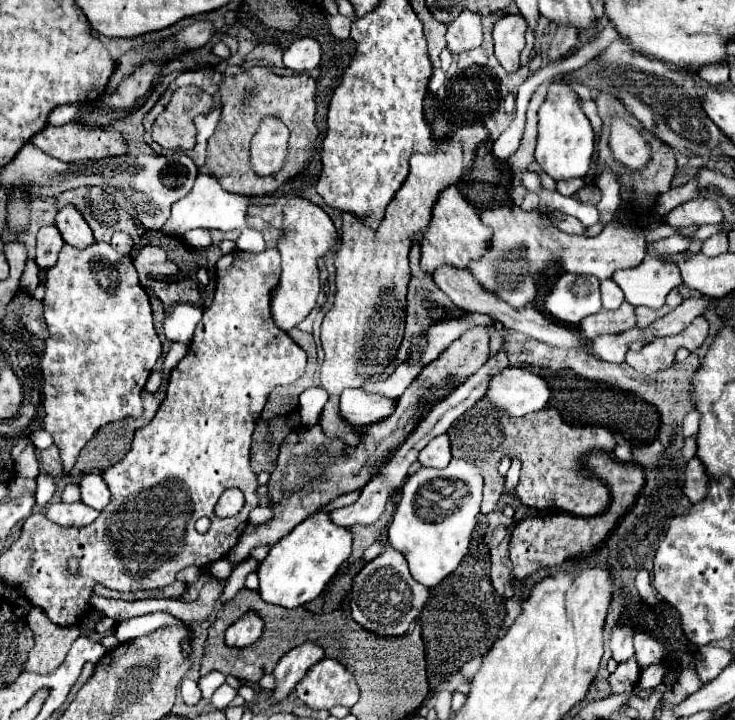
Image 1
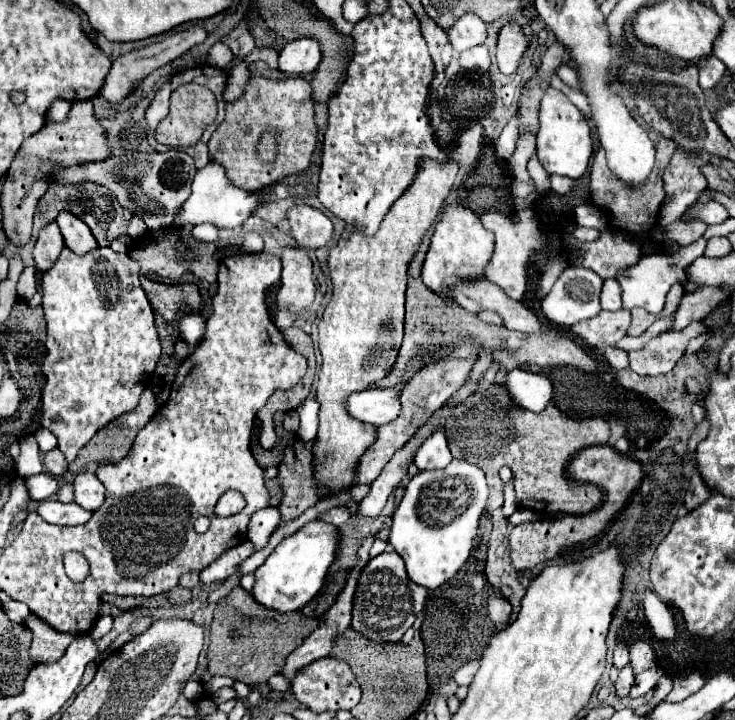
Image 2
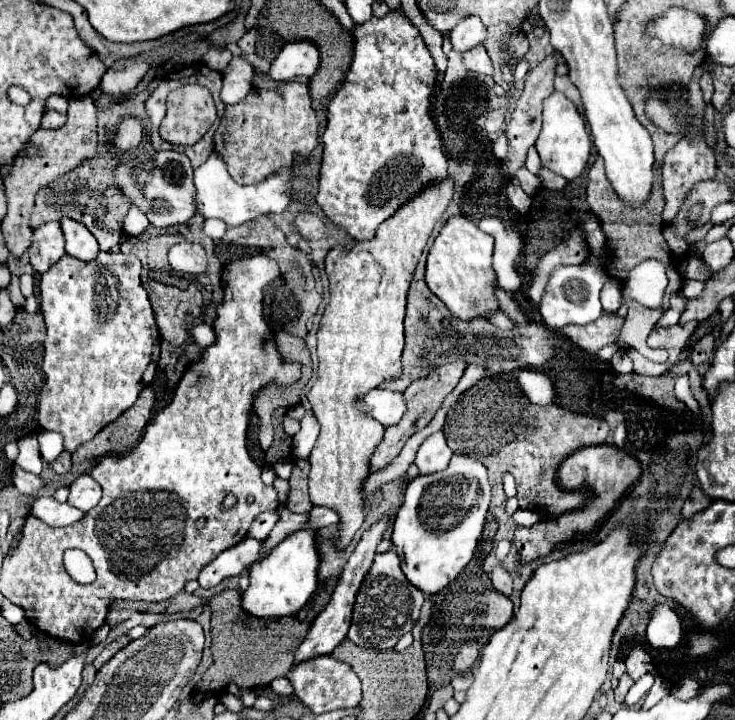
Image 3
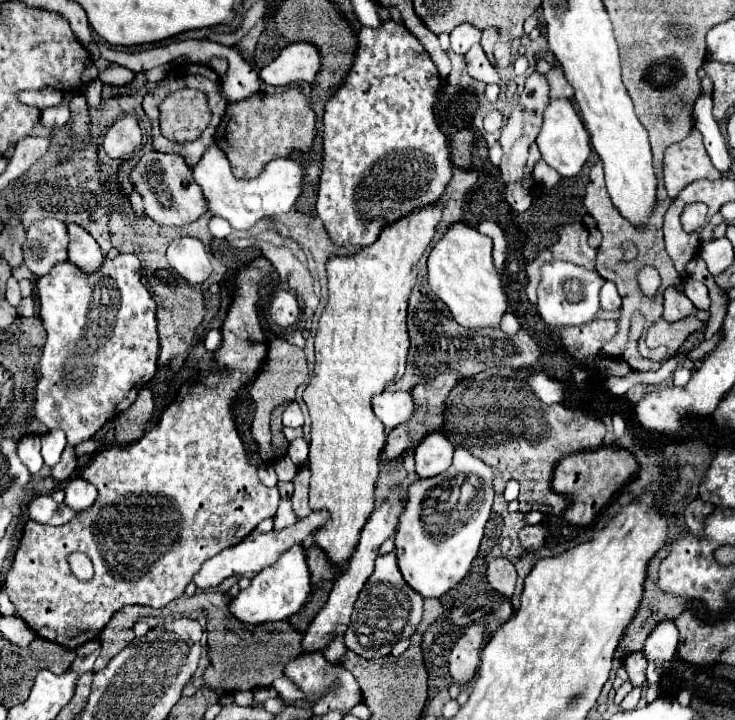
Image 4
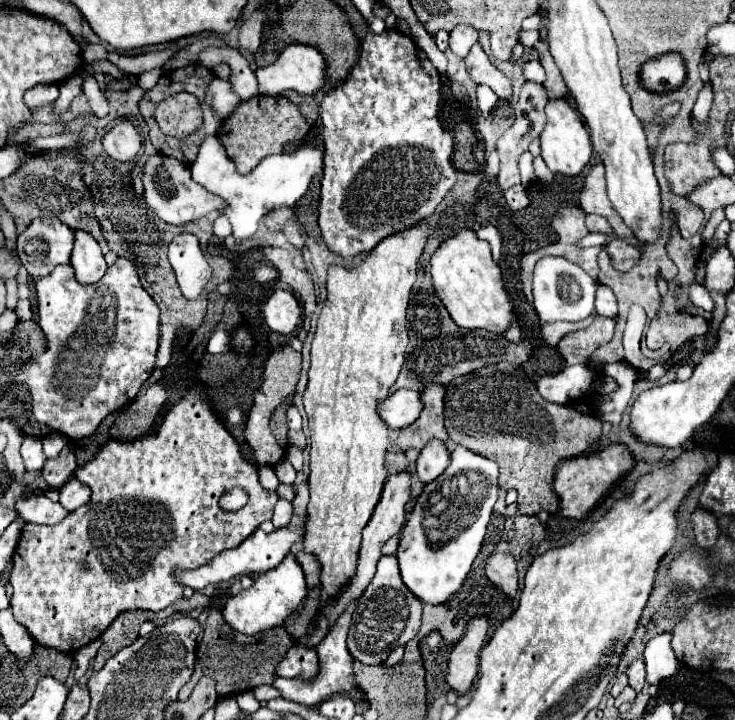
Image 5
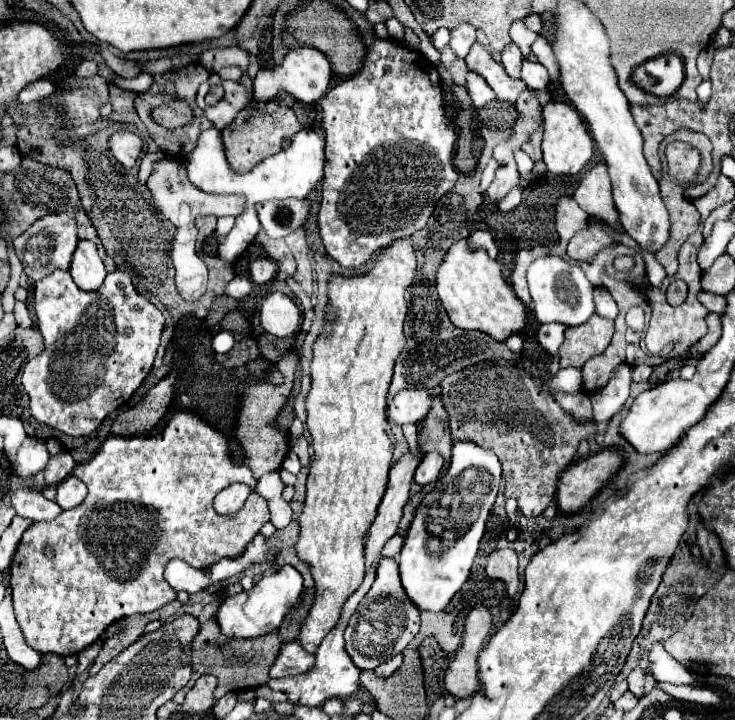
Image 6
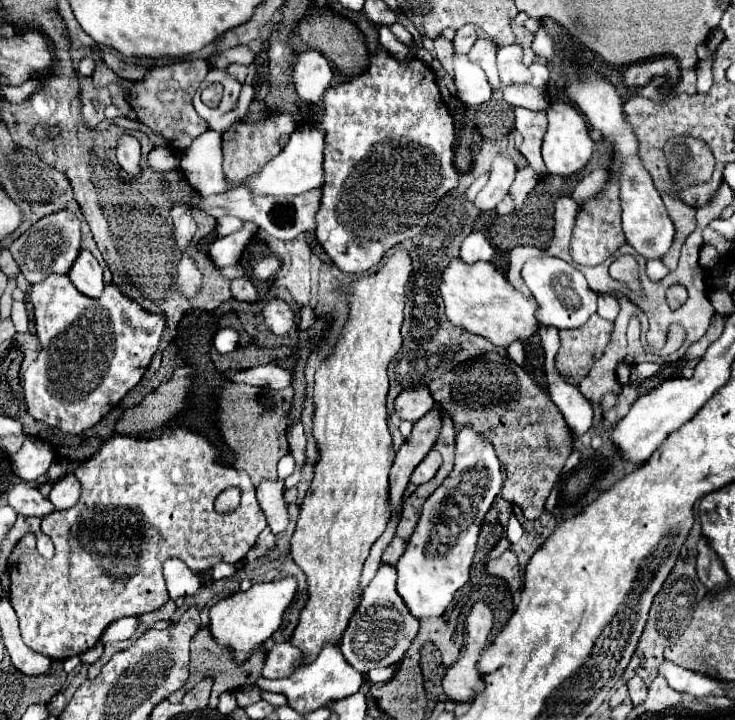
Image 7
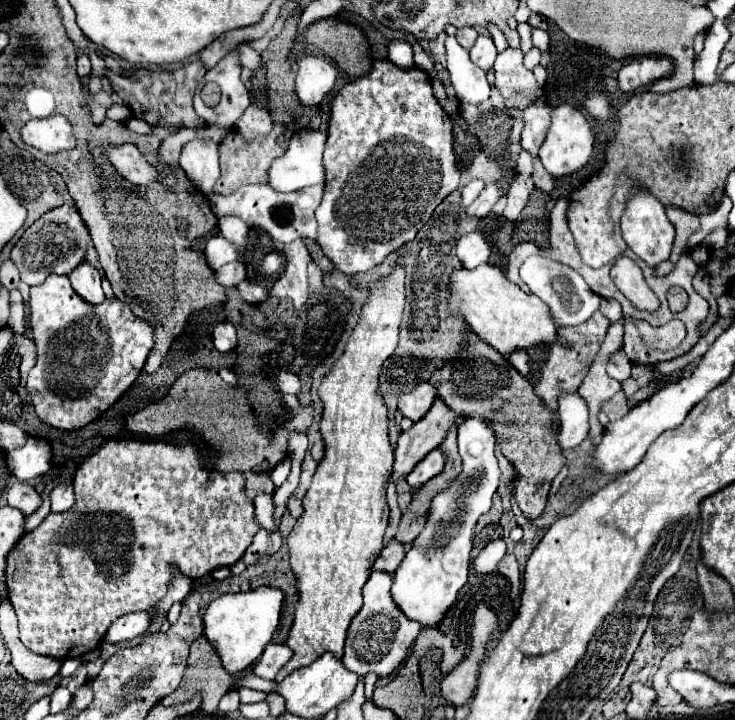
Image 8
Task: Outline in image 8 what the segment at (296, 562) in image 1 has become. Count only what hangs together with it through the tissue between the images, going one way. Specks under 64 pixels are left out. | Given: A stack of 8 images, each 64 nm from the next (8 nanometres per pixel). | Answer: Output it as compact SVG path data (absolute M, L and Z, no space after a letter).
M260 586L248 592L224 594L208 606L204 614L204 634L220 654L228 672L240 672L258 660L278 628L284 598L286 594L280 588Z

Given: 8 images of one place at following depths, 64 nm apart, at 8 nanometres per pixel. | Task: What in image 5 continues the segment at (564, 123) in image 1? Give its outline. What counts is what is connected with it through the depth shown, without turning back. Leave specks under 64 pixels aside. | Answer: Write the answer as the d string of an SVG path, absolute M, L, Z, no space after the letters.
M564 98L548 102L548 106L546 106L546 126L540 134L540 144L542 144L542 158L554 174L576 176L576 174L580 174L580 170L588 164L588 160L592 156L590 134L588 134L586 126L582 124L578 112Z

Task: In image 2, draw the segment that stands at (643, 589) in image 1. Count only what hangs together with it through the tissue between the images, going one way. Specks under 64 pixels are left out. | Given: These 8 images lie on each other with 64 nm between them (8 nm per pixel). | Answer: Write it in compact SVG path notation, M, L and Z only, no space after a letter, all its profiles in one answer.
M644 590L642 602L644 602L646 620L652 628L652 634L662 640L672 640L676 636L676 626L674 626L674 618L668 606L652 590Z

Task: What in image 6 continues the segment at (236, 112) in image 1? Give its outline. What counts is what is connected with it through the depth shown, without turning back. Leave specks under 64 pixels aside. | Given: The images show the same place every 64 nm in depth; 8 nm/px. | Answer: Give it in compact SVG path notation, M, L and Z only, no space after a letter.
M254 100L244 110L238 112L238 116L232 120L232 124L228 124L222 130L226 158L236 172L240 172L240 174L250 172L258 162L262 162L264 158L280 152L282 142L292 138L300 130L302 130L302 124L298 122L292 108L278 104L274 100L268 100L268 102L256 102Z

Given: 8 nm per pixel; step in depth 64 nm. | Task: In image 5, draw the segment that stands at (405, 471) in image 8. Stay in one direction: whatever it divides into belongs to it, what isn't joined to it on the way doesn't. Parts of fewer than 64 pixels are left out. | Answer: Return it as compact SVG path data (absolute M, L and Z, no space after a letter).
M402 472L402 474L394 474L390 476L390 480L384 484L384 492L382 492L382 498L380 502L376 504L376 510L370 518L370 522L366 524L364 532L362 532L362 546L360 546L360 552L358 552L358 566L356 566L356 572L352 576L352 582L348 582L348 586L344 586L330 602L328 606L324 606L324 618L328 620L328 630L332 630L332 626L336 624L336 620L340 618L340 614L356 600L360 598L360 594L364 592L364 588L368 586L368 582L374 578L374 572L376 572L376 562L378 558L382 556L382 544L396 536L400 532L400 528L404 526L404 518L406 518L406 504L410 502L410 472Z

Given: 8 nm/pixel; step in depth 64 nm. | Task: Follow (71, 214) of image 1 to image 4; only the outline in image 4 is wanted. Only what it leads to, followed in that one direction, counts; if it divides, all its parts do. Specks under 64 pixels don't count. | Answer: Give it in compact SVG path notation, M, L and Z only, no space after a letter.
M66 224L68 228L68 260L80 266L84 272L98 270L104 256L100 252L100 246L96 246L96 240L78 224Z

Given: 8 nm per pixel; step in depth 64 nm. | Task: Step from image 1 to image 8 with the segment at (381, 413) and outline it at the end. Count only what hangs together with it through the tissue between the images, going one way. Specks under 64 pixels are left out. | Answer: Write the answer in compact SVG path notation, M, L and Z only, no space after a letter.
M422 382L412 392L402 394L398 398L398 410L402 412L404 418L418 422L428 412L428 408L434 404L434 400L436 400L436 390L428 382Z

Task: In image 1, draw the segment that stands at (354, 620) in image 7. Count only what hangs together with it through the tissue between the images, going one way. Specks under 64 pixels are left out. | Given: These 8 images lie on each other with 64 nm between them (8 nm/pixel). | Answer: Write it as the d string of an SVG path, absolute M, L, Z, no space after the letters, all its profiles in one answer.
M386 548L378 558L364 564L364 568L354 578L350 592L352 618L366 630L380 636L400 636L406 634L410 622L422 612L428 600L428 588L416 582L408 570L406 558L394 550Z

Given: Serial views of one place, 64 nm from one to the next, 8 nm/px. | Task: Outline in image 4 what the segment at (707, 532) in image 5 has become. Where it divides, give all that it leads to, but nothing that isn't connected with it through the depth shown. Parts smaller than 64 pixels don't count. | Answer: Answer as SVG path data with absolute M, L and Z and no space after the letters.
M700 498L692 500L688 506L686 506L686 512L684 512L684 518L686 518L686 526L690 532L698 534L702 530L702 520L712 514L714 506L710 502L704 502Z

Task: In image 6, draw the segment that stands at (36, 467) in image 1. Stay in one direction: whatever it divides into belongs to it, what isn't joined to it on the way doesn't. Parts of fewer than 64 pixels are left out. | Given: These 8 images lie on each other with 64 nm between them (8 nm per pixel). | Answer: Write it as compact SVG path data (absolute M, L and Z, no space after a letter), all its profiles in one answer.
M26 438L18 452L18 474L20 476L34 476L46 468L50 454L40 438Z

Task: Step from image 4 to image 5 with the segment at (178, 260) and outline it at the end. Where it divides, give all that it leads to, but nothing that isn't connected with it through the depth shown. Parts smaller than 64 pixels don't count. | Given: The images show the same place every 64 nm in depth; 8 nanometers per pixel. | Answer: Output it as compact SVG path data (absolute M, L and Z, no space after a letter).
M190 232L174 236L168 248L168 260L176 272L182 294L186 298L200 296L212 276L212 268L200 250L198 238Z

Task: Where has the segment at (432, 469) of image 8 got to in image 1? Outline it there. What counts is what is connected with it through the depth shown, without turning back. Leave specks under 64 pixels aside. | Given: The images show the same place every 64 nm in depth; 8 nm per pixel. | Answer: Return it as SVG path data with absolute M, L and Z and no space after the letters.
M440 434L440 436L432 438L428 442L428 446L418 456L422 466L430 466L430 468L444 468L444 466L448 466L450 458L452 458L452 452L450 452L448 434Z

